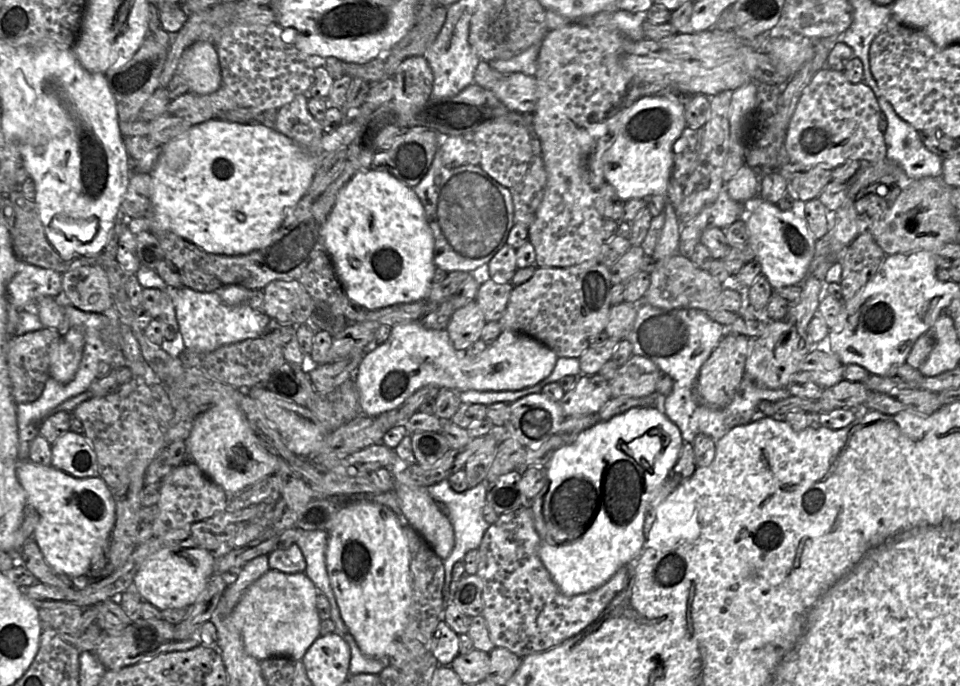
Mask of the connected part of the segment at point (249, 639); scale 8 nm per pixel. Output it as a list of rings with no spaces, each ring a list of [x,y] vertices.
[[[269,568],[248,586],[231,612],[245,651],[260,662],[276,656],[302,660],[320,636],[317,591],[305,572],[291,574]]]

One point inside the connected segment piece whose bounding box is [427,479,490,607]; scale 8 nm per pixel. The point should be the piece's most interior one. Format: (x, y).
(465, 508)

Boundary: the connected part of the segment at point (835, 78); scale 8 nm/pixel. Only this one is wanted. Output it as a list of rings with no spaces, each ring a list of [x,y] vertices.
[[[823,67],[804,88],[791,117],[785,138],[790,162],[834,169],[849,160],[878,162],[887,159],[884,133],[879,129],[880,111],[868,85],[853,84],[842,71]]]

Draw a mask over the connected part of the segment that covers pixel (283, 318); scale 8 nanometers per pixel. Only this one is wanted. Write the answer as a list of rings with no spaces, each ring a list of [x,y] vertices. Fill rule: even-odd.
[[[274,280],[263,288],[262,311],[284,324],[309,322],[313,300],[299,280]]]

